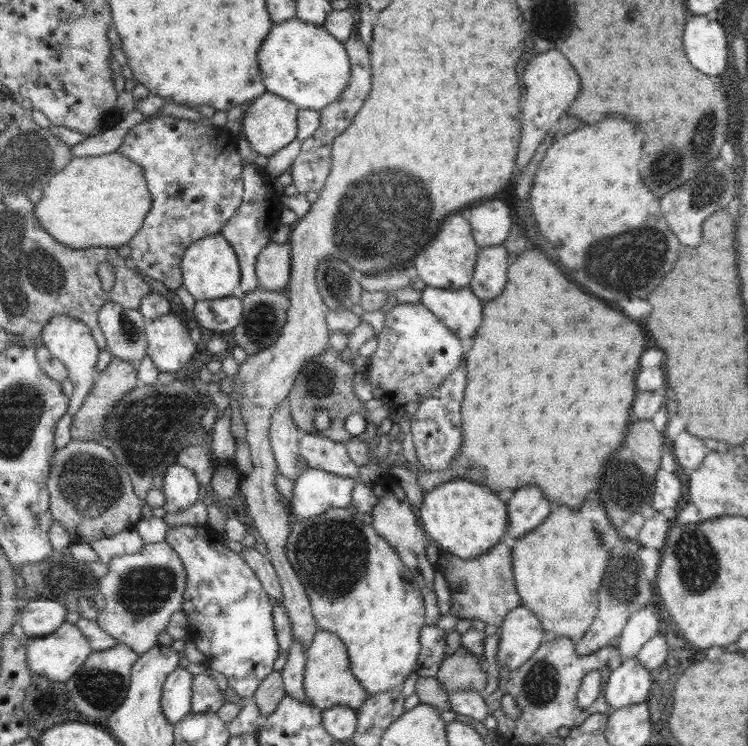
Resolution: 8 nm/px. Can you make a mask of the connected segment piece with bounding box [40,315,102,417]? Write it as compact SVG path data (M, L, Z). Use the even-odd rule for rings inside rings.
M54 315L41 332L41 341L44 347L53 354L53 357L62 362L68 368L68 378L74 384L73 394L69 398L68 414L74 416L80 410L82 402L90 393L97 374L96 364L98 355L102 352L92 337L92 331L86 323L68 316Z

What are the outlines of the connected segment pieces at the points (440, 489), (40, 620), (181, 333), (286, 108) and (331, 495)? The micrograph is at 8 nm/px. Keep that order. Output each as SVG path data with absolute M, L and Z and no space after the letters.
M458 478L442 483L423 494L419 509L423 529L440 544L442 551L458 558L472 559L505 541L508 508L484 485Z
M30 596L18 612L17 622L28 638L44 637L59 630L66 622L67 613L66 607L58 602Z
M173 311L147 321L145 334L148 344L147 356L153 359L154 365L158 367L160 372L176 374L198 351L198 345L190 337L190 329L184 325L182 318Z
M265 91L251 102L245 111L243 126L246 141L250 147L264 157L270 157L282 150L297 138L297 115L299 109L284 98Z
M304 467L292 489L294 497L285 501L288 511L294 518L312 518L328 509L348 508L356 483L357 479Z

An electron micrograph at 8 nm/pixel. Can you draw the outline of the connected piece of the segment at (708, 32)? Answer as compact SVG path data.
M694 16L686 24L684 50L690 64L710 76L724 74L732 60L726 30L720 22L706 16Z

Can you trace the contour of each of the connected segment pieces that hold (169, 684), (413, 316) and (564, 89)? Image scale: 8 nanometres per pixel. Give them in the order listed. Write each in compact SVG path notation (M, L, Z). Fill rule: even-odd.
M186 668L173 670L163 684L161 708L172 724L191 712L192 674Z
M392 303L385 309L385 325L375 337L377 350L369 358L370 370L363 376L372 386L373 398L382 401L389 410L396 410L412 401L422 402L432 396L464 357L460 339L422 303Z
M550 50L546 54L538 54L536 58L532 58L522 74L522 82L526 86L526 94L522 100L522 140L516 158L518 166L526 166L532 160L536 148L540 146L552 124L566 114L570 104L580 94L580 78L558 50Z

